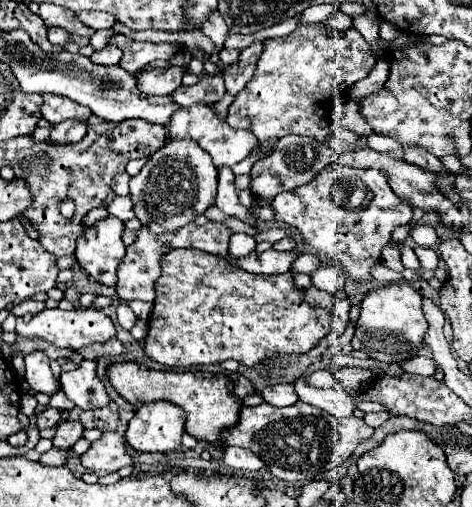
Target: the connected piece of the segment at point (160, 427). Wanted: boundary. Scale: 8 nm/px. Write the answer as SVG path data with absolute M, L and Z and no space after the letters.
M151 402L131 418L125 442L137 452L175 452L185 432L185 412L171 402Z

